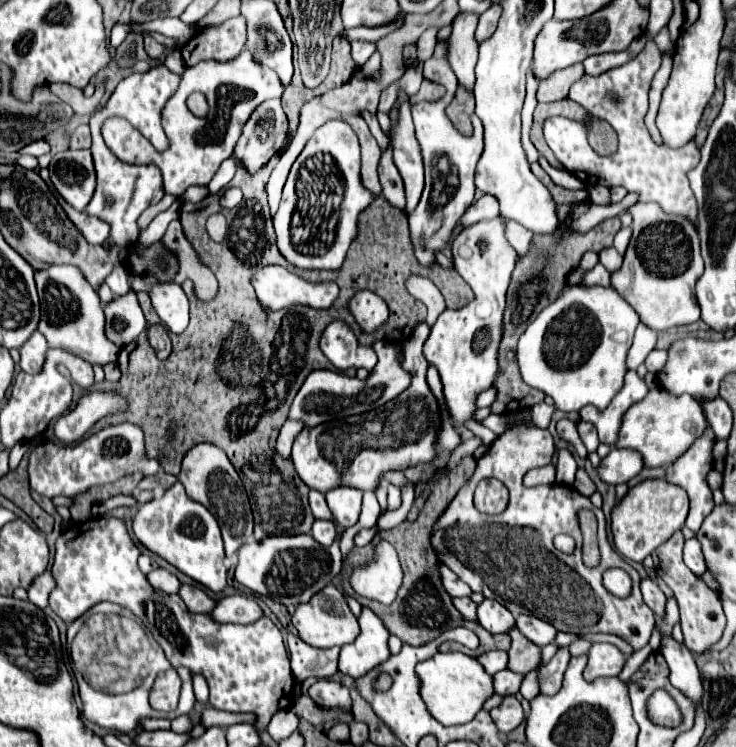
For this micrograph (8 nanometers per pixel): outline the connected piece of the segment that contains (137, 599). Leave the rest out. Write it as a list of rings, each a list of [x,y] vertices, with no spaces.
[[[90,518],[78,524],[74,522],[56,542],[56,556],[52,564],[56,588],[50,594],[50,608],[66,624],[70,624],[102,600],[128,606],[162,646],[174,668],[184,666],[192,674],[202,674],[206,678],[212,708],[226,712],[250,712],[256,716],[256,730],[266,730],[276,712],[292,706],[294,676],[280,630],[266,616],[248,626],[218,624],[208,614],[190,616],[178,594],[162,594],[148,584],[146,576],[138,570],[138,556],[140,552],[122,520]]]

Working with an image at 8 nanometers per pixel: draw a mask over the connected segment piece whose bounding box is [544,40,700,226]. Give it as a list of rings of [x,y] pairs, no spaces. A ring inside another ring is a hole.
[[[652,40],[646,42],[644,50],[636,54],[634,60],[616,66],[600,76],[582,76],[576,84],[572,84],[568,98],[580,104],[588,112],[588,120],[598,118],[606,120],[618,134],[618,150],[612,156],[598,156],[586,138],[588,122],[584,120],[572,120],[564,116],[548,118],[544,122],[544,138],[554,152],[554,156],[566,166],[568,172],[578,176],[584,184],[602,184],[606,188],[610,186],[622,186],[626,192],[638,194],[638,202],[656,202],[662,206],[666,214],[682,214],[684,218],[690,218],[694,226],[698,226],[698,208],[696,198],[692,190],[688,188],[686,172],[692,170],[700,160],[700,148],[694,140],[690,140],[682,148],[668,148],[660,146],[652,140],[644,116],[648,112],[648,90],[652,76],[656,74],[660,66],[660,50],[654,46]],[[616,92],[620,98],[618,106],[608,106],[608,94]]]

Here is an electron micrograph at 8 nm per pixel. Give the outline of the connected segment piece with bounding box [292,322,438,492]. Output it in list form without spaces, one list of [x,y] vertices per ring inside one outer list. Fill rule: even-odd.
[[[420,322],[412,332],[410,342],[404,342],[402,364],[412,376],[412,384],[406,392],[372,412],[300,430],[292,444],[292,464],[308,488],[318,492],[328,492],[336,486],[374,490],[384,472],[406,470],[418,462],[430,462],[436,456],[434,442],[438,432],[438,402],[426,384],[428,362],[422,356],[422,342],[428,332],[430,326]]]

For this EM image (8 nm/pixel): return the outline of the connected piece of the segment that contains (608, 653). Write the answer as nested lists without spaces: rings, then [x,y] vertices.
[[[594,644],[588,650],[588,664],[584,670],[586,682],[594,682],[596,678],[612,678],[618,676],[626,656],[614,644]]]

